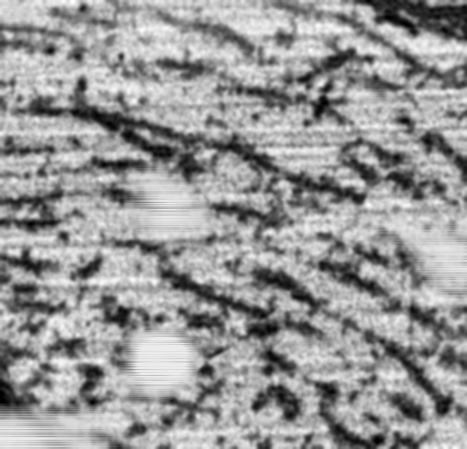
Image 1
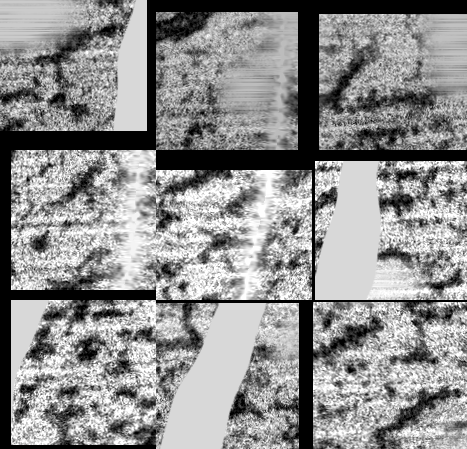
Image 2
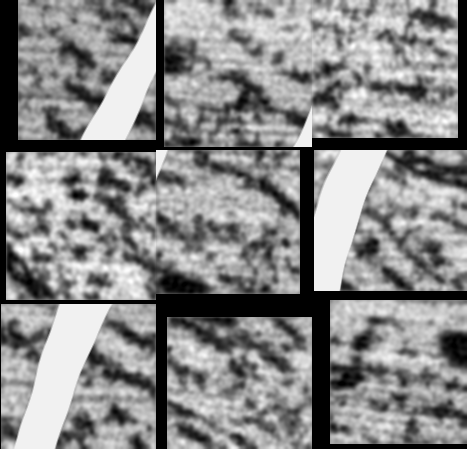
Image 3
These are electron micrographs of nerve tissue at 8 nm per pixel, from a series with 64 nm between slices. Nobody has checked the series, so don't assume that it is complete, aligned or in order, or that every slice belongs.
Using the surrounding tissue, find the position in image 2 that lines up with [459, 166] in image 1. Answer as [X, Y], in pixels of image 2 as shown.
[32, 183]

